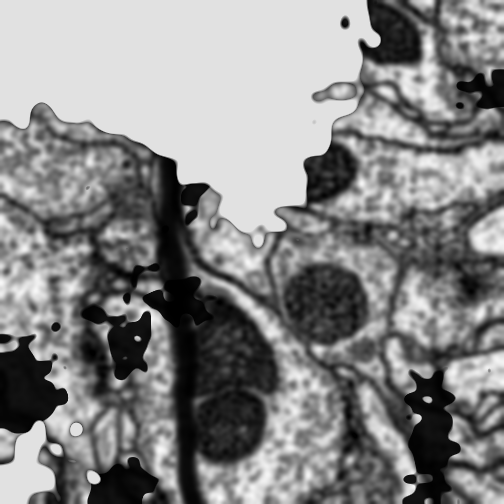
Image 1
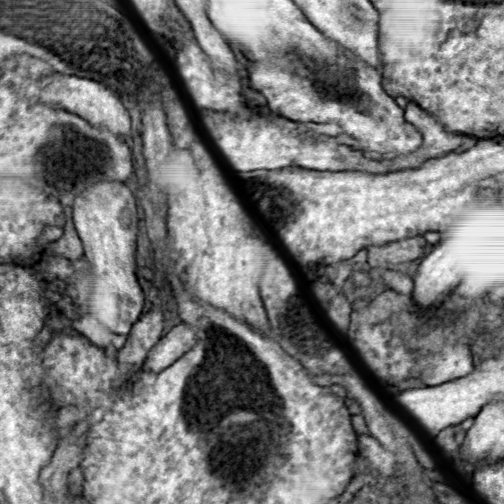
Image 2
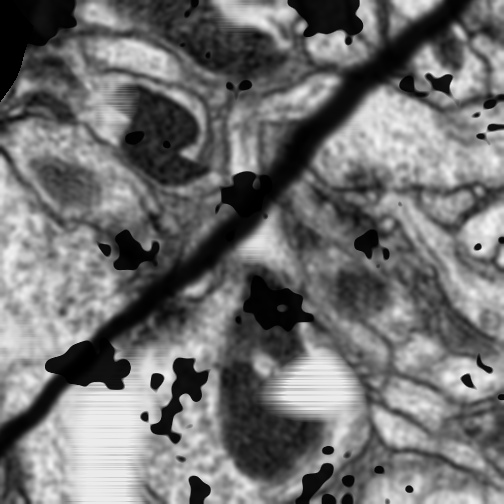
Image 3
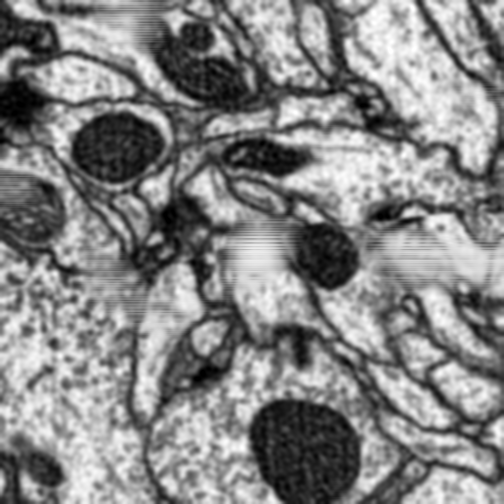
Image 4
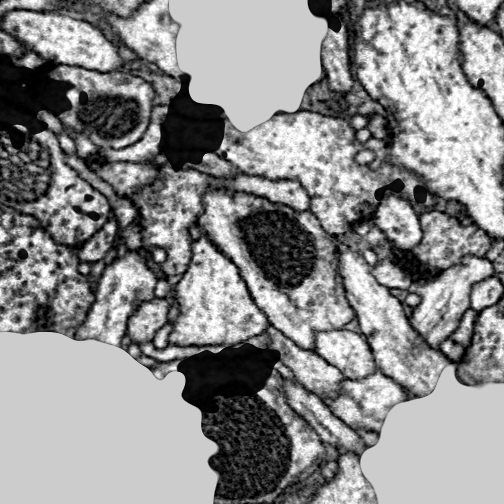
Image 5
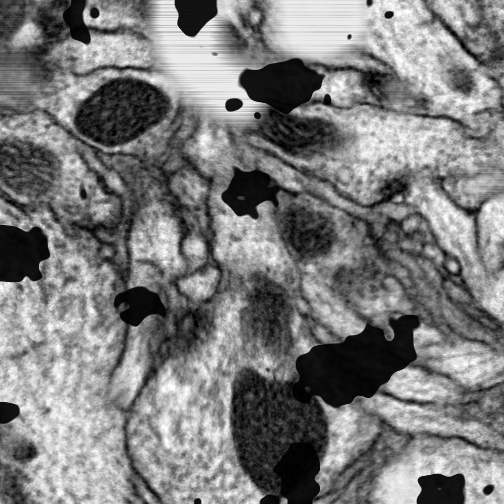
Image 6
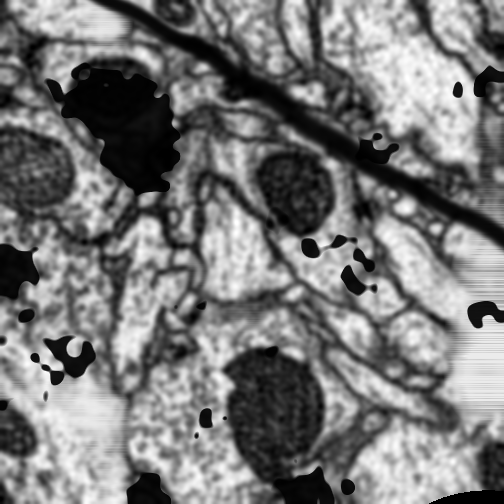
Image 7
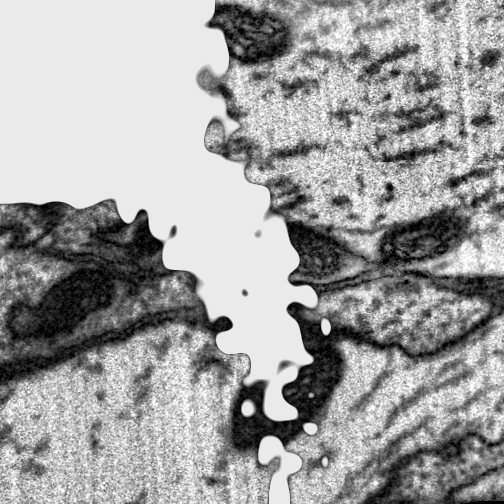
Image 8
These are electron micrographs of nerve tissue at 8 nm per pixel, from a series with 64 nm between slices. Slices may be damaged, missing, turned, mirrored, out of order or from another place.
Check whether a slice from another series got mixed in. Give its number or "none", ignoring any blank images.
8

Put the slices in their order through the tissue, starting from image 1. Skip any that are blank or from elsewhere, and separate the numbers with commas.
1, 2, 3, 6, 4, 7, 5

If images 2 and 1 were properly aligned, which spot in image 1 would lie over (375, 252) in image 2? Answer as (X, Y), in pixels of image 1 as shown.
(421, 221)

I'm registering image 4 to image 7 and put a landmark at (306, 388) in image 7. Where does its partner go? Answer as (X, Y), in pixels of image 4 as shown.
(342, 436)

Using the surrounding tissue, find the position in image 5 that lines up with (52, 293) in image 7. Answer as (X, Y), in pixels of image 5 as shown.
(25, 284)

